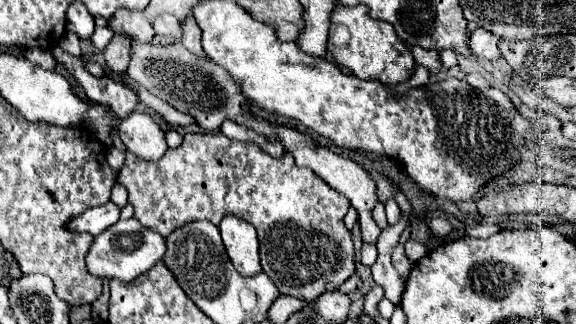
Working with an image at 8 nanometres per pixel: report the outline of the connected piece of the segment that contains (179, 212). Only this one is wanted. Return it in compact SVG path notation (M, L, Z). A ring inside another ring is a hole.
M194 132L186 134L182 146L176 150L170 148L158 162L144 162L126 152L126 162L118 174L118 182L126 186L128 202L134 206L134 216L140 224L160 236L168 236L174 228L186 224L188 220L206 218L218 226L224 214L234 214L250 222L258 232L260 244L264 246L264 250L260 250L264 256L262 270L280 294L310 302L328 290L336 290L356 272L352 234L342 220L350 208L348 198L332 190L312 170L298 168L290 152L284 152L280 158L272 158L254 142L230 140L220 132Z

